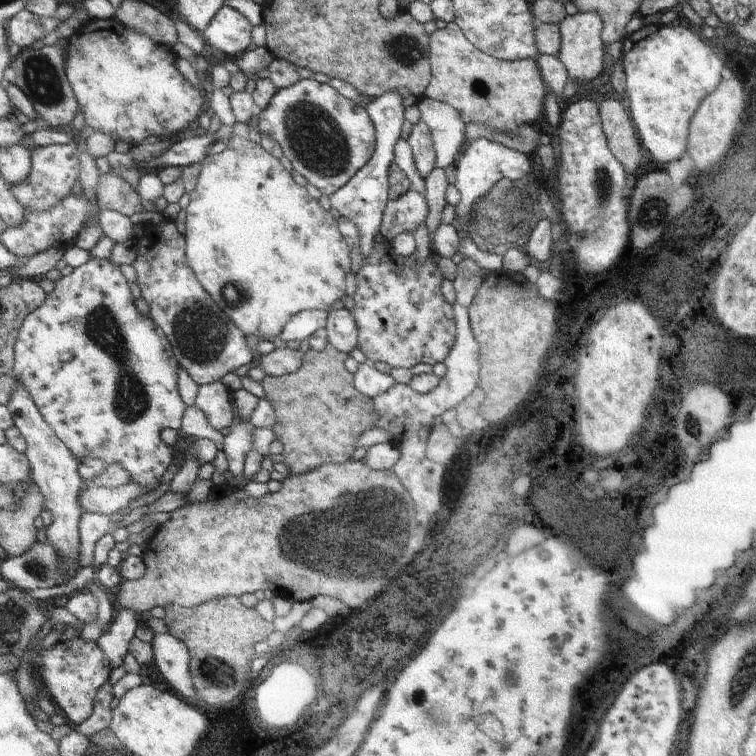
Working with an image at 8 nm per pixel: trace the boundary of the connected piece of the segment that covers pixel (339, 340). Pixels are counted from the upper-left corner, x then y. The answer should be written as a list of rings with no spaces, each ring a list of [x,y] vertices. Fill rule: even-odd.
[[[345,308],[328,312],[328,339],[337,350],[349,354],[358,346],[359,328],[352,311]]]

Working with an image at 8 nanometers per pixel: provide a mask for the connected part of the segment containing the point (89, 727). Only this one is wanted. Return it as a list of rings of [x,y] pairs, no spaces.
[[[105,684],[97,693],[96,706],[93,711],[92,717],[88,718],[83,724],[77,724],[74,730],[83,736],[93,736],[99,734],[102,730],[110,727],[111,719],[113,718],[114,708],[113,704],[113,690],[114,684]]]

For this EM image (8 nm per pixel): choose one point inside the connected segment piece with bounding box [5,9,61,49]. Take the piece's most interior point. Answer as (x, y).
(26, 28)

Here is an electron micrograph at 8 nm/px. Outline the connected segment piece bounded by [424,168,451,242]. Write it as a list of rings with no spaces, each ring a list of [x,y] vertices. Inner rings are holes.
[[[436,168],[425,180],[427,191],[426,199],[428,204],[428,217],[426,218],[425,228],[429,230],[431,242],[435,242],[435,232],[441,226],[441,212],[447,206],[447,188],[449,184],[449,174],[443,168]]]

